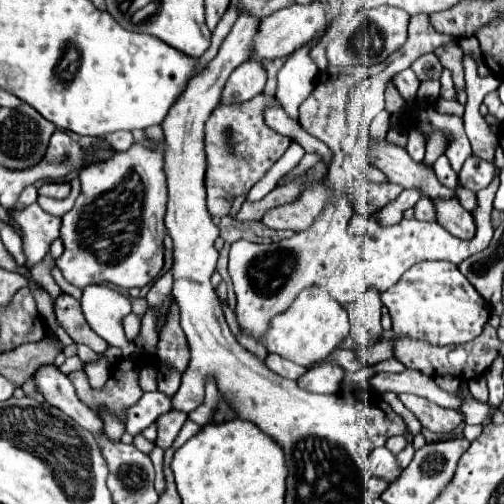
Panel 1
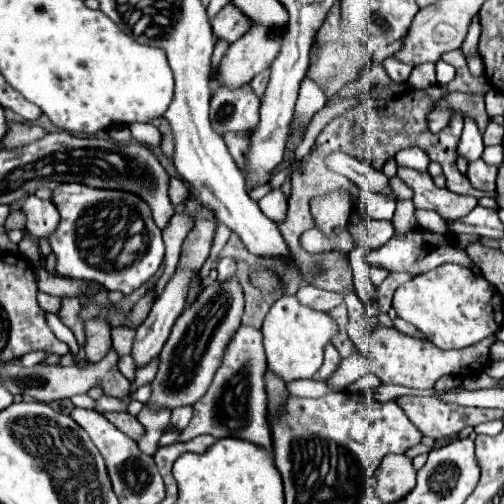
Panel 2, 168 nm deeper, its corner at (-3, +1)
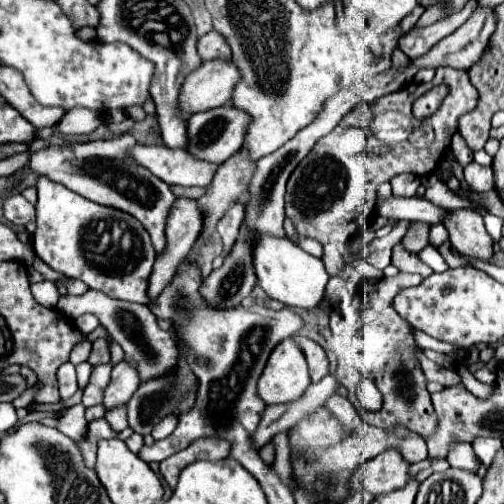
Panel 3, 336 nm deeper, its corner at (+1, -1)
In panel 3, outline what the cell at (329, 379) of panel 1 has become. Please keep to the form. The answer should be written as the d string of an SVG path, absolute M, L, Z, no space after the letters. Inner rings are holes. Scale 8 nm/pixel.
M296 336L296 344L304 352L304 358L306 358L308 368L310 368L310 378L314 382L320 382L328 374L328 358L326 358L322 346L306 336Z

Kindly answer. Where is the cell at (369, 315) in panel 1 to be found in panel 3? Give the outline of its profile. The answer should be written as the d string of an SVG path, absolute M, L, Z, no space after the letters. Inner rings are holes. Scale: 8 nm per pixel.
M380 250L380 252L374 252L368 256L368 262L380 270L384 270L388 264L390 264L390 250Z

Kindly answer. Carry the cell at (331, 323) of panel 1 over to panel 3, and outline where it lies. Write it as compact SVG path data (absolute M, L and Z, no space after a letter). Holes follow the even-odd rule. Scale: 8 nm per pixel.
M286 338L270 354L268 364L258 380L258 396L266 406L288 404L306 392L312 384L308 376L308 364L300 348L296 348L292 338Z

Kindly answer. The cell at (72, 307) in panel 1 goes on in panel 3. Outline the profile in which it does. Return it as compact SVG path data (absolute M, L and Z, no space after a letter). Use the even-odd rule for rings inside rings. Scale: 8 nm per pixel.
M98 338L92 346L92 354L90 354L90 360L88 360L92 366L96 364L108 364L110 362L110 350L108 350L108 342L106 338Z

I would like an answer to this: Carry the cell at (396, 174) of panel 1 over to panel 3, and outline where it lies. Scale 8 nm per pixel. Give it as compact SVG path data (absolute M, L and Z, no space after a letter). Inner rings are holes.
M454 210L452 220L444 224L452 238L452 248L466 258L490 260L494 256L492 238L484 228L484 220L474 210Z

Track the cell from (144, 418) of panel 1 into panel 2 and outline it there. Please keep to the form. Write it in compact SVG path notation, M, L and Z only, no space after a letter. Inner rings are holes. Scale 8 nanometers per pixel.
M102 396L96 400L96 410L98 412L126 412L128 410L128 404L120 398L114 398L114 396Z

